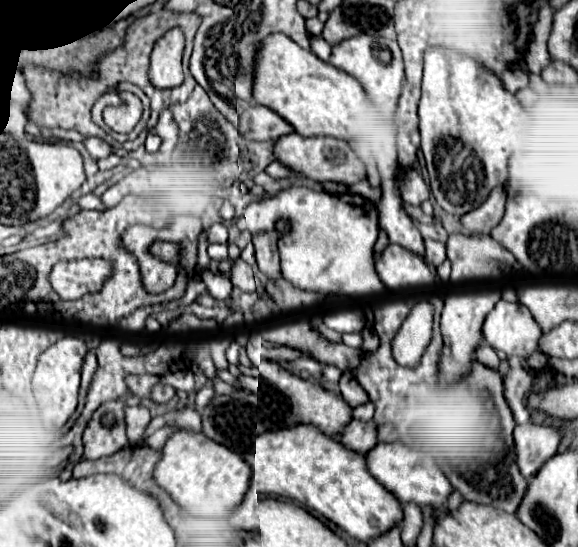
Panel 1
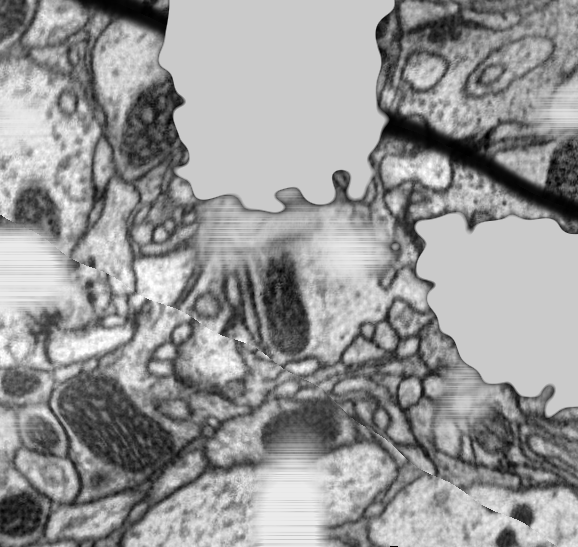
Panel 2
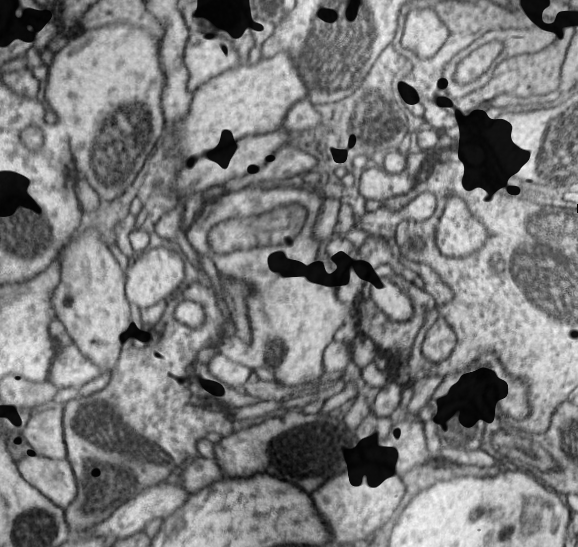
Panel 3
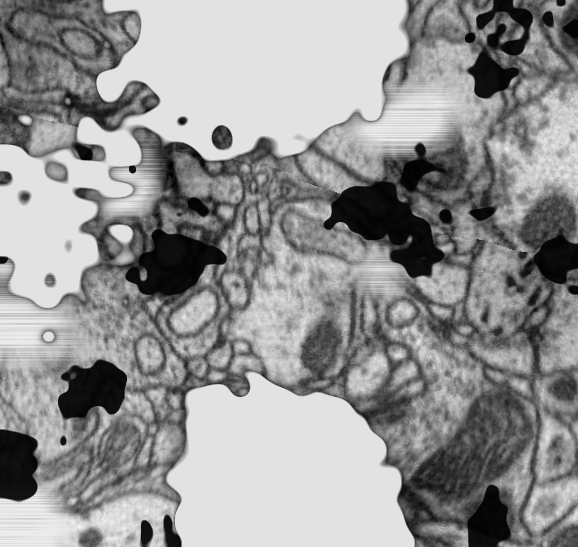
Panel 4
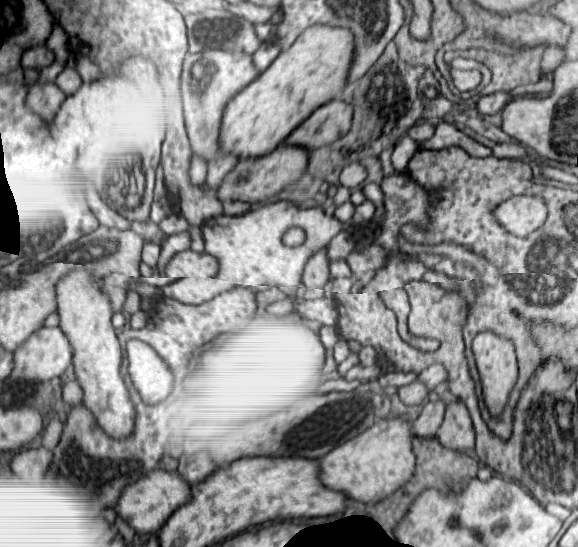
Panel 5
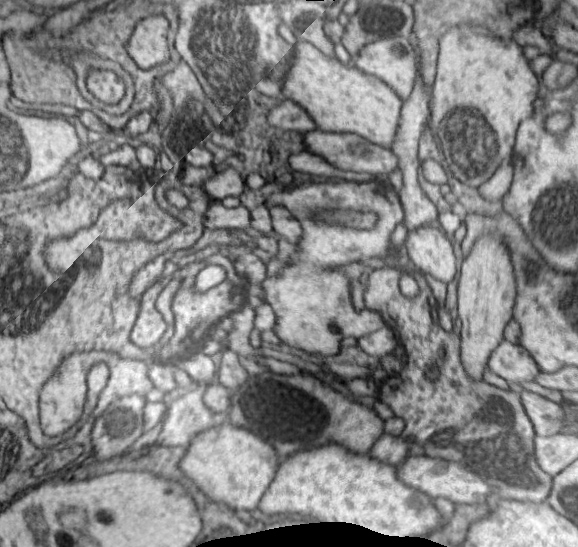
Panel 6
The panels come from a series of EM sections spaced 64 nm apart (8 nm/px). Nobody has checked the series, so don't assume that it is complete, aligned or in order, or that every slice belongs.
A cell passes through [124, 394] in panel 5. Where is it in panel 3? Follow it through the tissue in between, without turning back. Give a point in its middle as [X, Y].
[91, 305]

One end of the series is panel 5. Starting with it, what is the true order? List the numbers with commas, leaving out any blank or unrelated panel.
5, 1, 6, 3, 4, 2

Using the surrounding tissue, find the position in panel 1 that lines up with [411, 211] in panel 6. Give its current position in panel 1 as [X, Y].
[390, 234]

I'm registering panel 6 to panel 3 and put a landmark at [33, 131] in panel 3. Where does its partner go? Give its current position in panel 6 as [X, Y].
[549, 115]

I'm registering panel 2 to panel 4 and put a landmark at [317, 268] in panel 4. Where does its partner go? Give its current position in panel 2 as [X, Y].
[291, 241]

